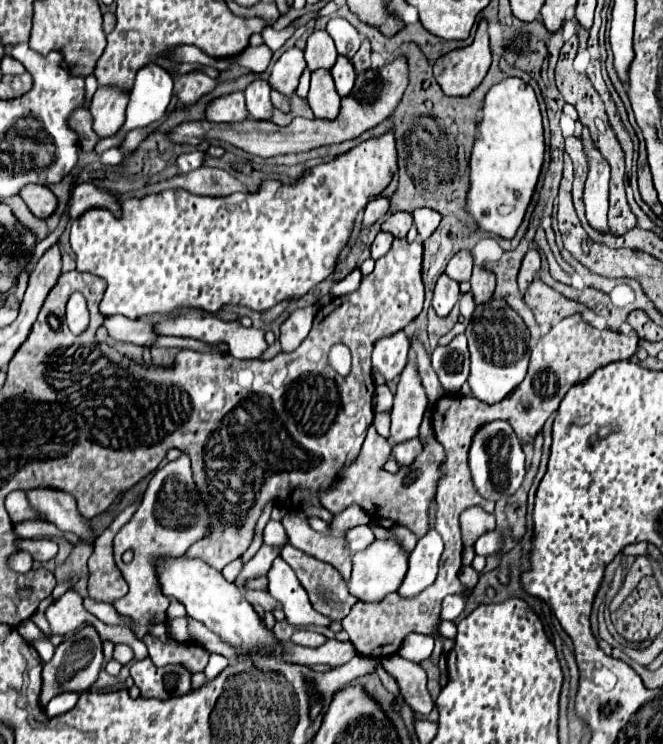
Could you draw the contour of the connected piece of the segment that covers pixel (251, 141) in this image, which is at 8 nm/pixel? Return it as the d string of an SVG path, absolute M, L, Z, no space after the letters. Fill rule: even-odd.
M364 37L358 53L352 57L352 63L358 73L356 83L354 83L350 95L346 95L342 99L340 113L332 121L330 119L308 121L304 117L296 117L288 127L278 127L272 121L256 121L256 119L246 119L240 123L212 123L206 119L204 121L184 121L168 133L168 139L172 139L174 143L190 143L190 145L198 145L204 139L226 141L226 143L232 143L232 145L236 145L252 155L264 157L264 159L282 155L282 153L310 151L320 145L354 139L362 131L366 131L366 129L378 125L380 121L384 121L386 117L390 117L392 111L398 107L398 103L402 101L402 95L408 87L408 59L404 55L400 55L400 57L394 57L388 65L384 65L380 69L368 69L370 67L370 41Z

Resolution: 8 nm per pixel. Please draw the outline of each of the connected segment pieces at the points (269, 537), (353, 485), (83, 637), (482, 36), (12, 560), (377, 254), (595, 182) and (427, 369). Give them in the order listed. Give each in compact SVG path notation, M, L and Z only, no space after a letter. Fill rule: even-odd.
M269 520L264 532L263 539L265 544L281 546L288 543L286 531L280 521Z
M370 425L356 463L352 463L352 467L348 467L344 475L340 475L336 487L324 491L324 507L332 515L338 515L346 507L356 503L372 519L392 519L394 523L408 527L416 537L420 537L424 535L424 531L428 531L428 505L434 497L434 489L440 479L440 463L444 459L444 449L440 447L440 443L428 443L424 451L416 457L416 461L410 467L400 467L396 475L384 469L384 463L390 457L391 451L392 447L387 439L378 435L376 427Z
M86 625L74 633L68 633L64 637L64 641L56 647L54 657L48 663L44 663L44 671L42 671L44 687L42 687L42 695L40 695L42 705L46 705L48 699L52 699L54 695L64 693L64 691L86 691L96 681L102 665L104 665L102 639L92 625Z
M486 19L478 23L472 45L454 49L434 63L434 75L446 95L468 95L478 87L490 67L490 45Z
M16 551L9 558L9 566L16 573L26 573L32 569L32 555L26 551Z
M380 231L380 233L376 235L372 247L370 247L370 255L372 255L372 259L380 259L382 255L386 255L388 249L392 247L392 241L394 241L394 237L392 237L390 233Z
M588 127L582 129L582 141L588 145L588 179L584 187L584 205L586 205L586 219L592 227L600 231L608 231L608 181L610 181L610 167L596 143L590 137Z
M413 337L410 338L410 346L416 353L419 376L425 388L428 400L430 403L435 403L445 394L445 391L440 385L436 373L432 369L431 358L427 355L423 344Z

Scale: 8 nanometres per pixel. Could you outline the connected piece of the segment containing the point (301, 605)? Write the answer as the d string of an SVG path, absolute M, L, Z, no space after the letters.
M277 556L268 574L268 591L276 601L282 603L288 623L292 625L331 625L334 620L320 615L313 608L308 593L300 585L293 569Z

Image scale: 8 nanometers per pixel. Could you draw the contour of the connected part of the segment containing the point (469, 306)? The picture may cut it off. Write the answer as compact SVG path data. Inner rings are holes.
M464 293L462 299L460 299L460 314L464 315L466 321L470 321L474 313L474 299L472 299L472 293Z

